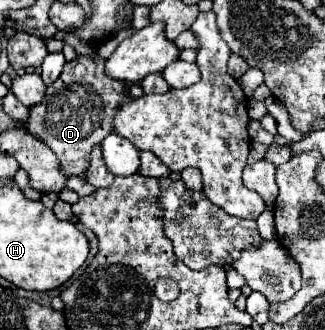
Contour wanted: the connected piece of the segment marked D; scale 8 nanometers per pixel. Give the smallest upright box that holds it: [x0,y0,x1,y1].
[26,54,126,176]

